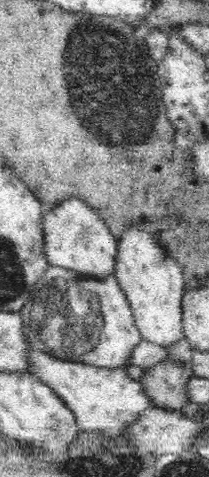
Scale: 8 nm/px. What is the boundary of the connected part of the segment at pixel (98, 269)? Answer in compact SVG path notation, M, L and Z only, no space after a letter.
M66 199L58 207L44 209L44 251L48 262L75 272L82 277L104 280L115 276L118 263L118 239L104 222L103 217L87 203Z

